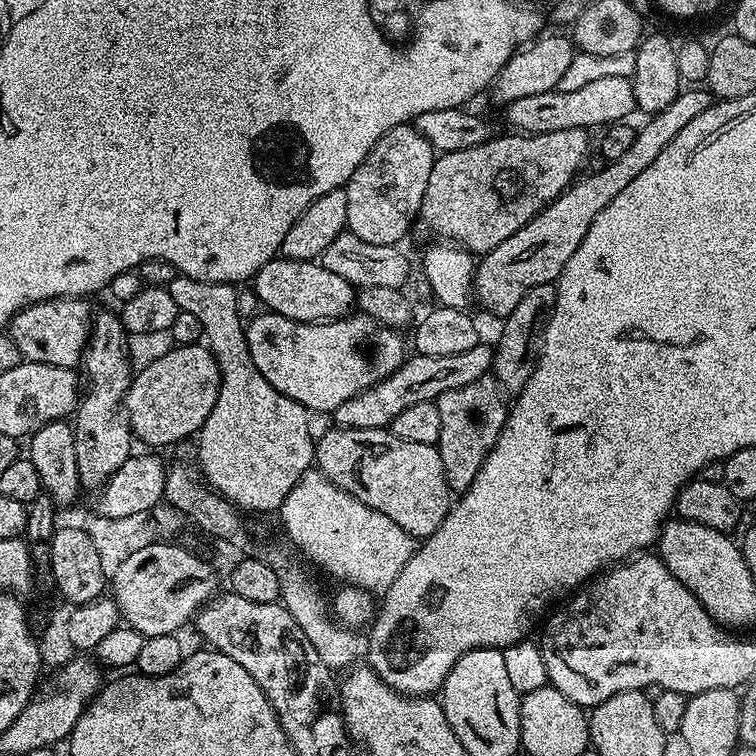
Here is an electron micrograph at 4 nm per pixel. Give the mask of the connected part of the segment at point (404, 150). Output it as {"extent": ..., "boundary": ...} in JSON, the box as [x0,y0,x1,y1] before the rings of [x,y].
{"extent":[344,124,436,246],"boundary":[[[399,124],[382,134],[374,150],[366,154],[358,170],[354,170],[344,185],[347,231],[362,238],[362,242],[374,242],[374,246],[399,245],[408,232],[408,224],[417,223],[428,175],[436,157],[428,139],[412,124]]]}

